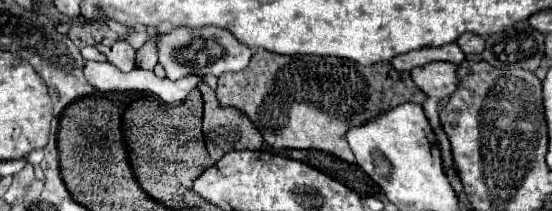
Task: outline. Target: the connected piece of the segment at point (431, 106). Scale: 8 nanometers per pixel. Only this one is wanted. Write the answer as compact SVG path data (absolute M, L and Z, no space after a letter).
M428 62L410 72L416 86L426 94L426 102L422 104L422 108L434 130L440 126L438 120L440 102L456 90L456 68L458 66L452 62Z

